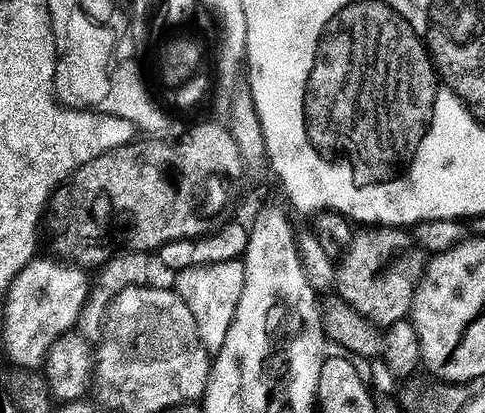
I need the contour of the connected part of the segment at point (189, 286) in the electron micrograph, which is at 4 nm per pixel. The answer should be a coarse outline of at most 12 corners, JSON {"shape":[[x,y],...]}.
{"shape":[[245,260],[177,274],[177,292],[217,355],[244,295]]}

